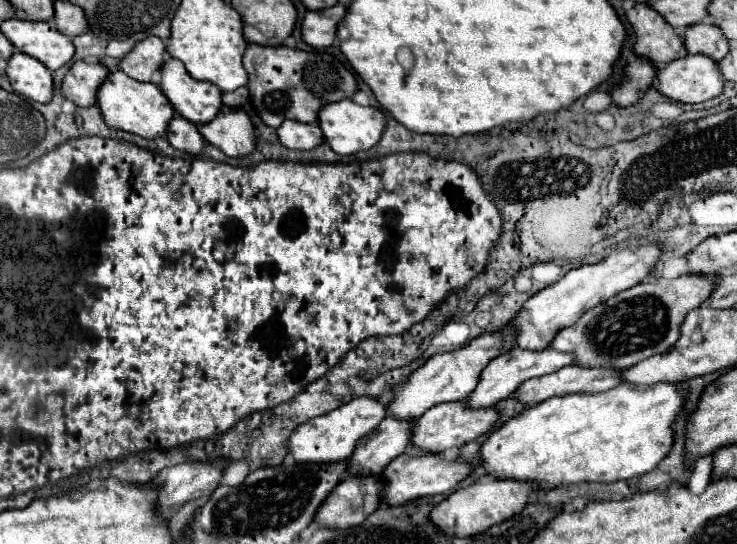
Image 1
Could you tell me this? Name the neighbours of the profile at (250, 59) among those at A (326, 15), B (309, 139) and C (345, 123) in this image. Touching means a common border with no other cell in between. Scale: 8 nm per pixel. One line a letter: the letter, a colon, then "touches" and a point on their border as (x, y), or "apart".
A: touches (319, 49)
B: touches (295, 120)
C: touches (328, 103)

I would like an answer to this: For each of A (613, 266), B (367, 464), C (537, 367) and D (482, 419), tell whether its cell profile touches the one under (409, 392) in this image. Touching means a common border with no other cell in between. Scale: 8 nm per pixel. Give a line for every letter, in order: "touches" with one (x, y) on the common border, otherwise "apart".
A: touches (515, 332)
B: touches (401, 418)
C: touches (485, 367)
D: touches (439, 403)

